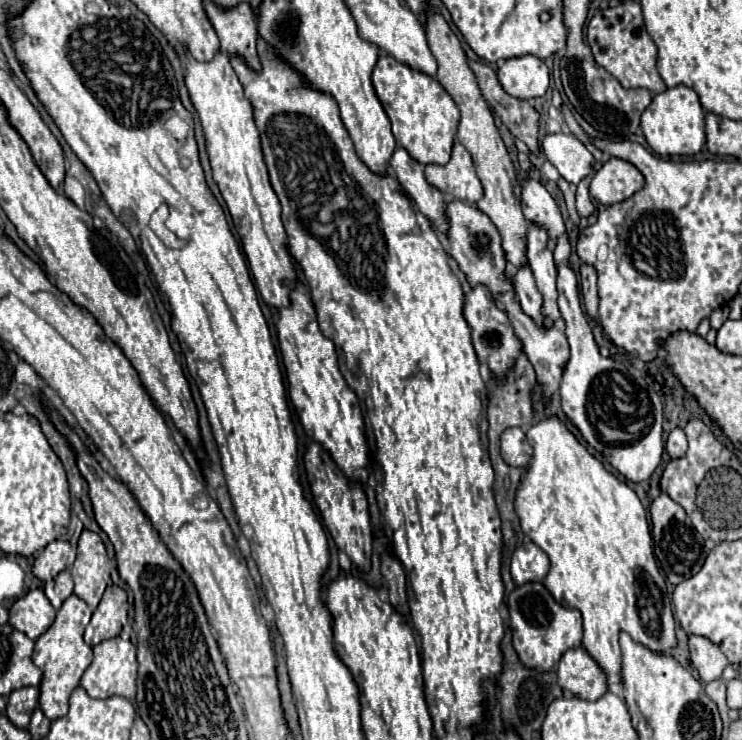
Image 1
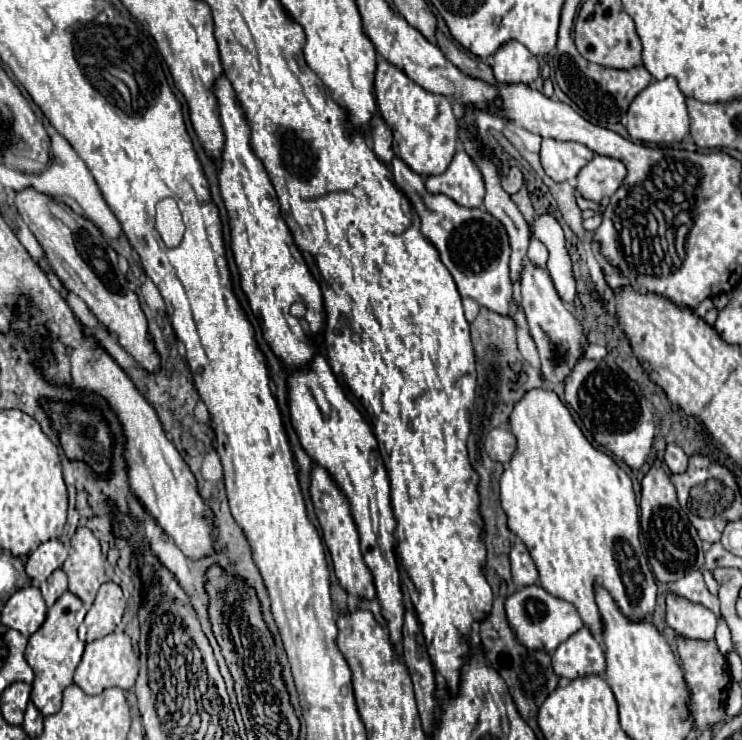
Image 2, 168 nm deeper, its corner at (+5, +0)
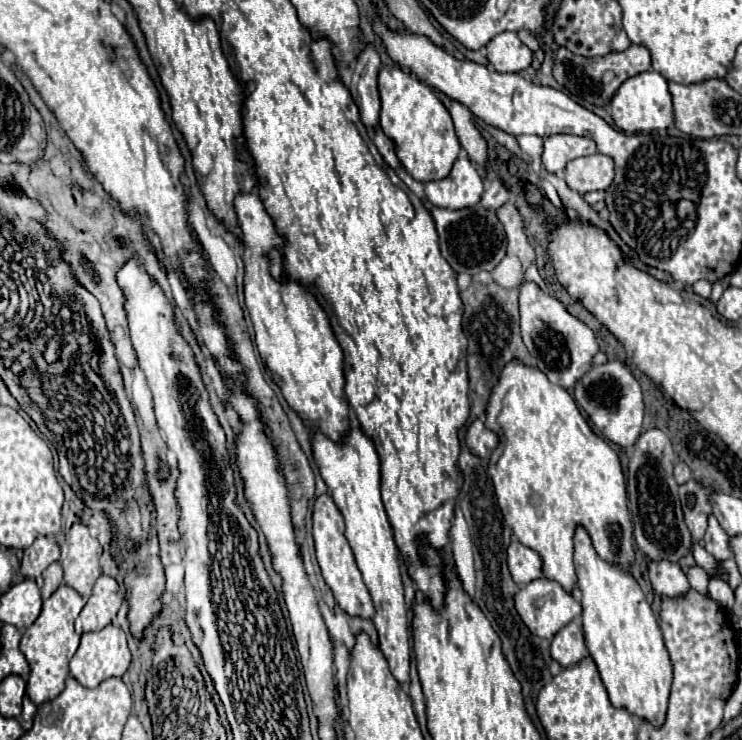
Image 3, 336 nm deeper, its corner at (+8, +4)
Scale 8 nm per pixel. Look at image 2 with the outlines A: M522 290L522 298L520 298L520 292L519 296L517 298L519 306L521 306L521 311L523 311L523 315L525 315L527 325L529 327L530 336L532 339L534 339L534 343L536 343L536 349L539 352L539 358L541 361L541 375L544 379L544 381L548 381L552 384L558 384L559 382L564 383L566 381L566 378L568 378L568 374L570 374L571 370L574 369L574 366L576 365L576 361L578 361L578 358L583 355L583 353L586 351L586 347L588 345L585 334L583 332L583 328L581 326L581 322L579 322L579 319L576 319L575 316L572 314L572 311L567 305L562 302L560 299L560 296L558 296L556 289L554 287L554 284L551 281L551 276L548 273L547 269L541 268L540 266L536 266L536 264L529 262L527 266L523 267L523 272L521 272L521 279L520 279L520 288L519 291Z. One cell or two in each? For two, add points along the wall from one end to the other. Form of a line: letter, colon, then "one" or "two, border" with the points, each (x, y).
A: one

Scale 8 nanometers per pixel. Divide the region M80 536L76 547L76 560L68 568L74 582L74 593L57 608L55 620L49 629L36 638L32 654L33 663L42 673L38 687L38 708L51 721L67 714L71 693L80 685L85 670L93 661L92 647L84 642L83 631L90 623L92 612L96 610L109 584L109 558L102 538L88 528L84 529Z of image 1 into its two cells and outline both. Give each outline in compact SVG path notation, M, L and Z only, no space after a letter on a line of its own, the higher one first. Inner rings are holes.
M86 528L81 532L80 536L76 547L76 560L68 568L68 571L74 582L74 593L76 596L82 598L89 608L95 611L100 600L102 600L101 596L103 596L107 584L109 584L109 558L107 558L107 550L99 534Z
M73 593L57 608L55 620L49 629L36 638L32 659L42 673L38 687L40 691L38 708L51 721L67 714L71 693L80 685L85 670L93 661L92 647L83 640L83 631L90 623L92 612L87 603Z

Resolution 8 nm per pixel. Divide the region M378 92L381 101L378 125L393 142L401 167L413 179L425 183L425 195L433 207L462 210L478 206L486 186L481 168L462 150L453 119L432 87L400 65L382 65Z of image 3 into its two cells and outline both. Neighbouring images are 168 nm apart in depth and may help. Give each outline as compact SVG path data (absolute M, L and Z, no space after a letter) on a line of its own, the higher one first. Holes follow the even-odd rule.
M382 65L378 74L378 92L381 101L378 125L393 142L401 167L419 182L447 178L462 146L453 119L432 87L400 65Z
M460 150L447 178L425 183L424 190L433 207L462 210L478 206L485 186L481 168Z

